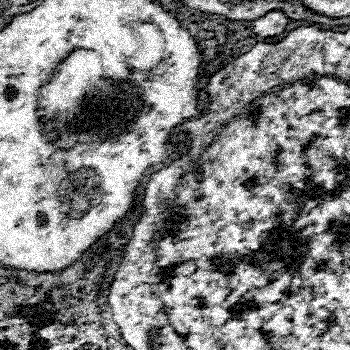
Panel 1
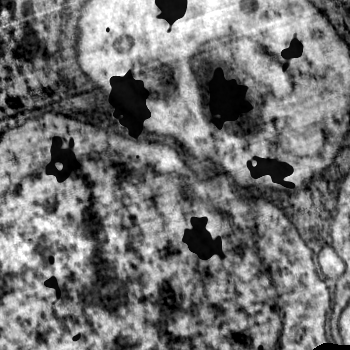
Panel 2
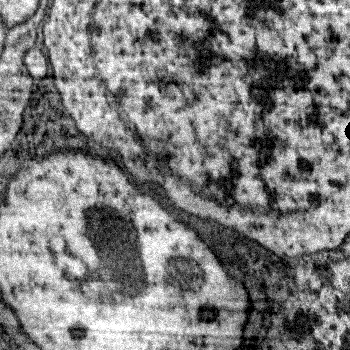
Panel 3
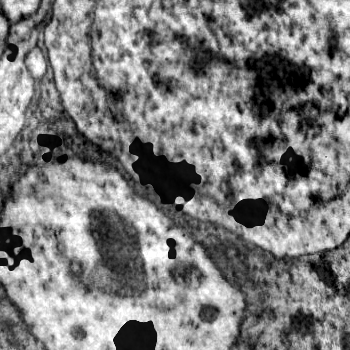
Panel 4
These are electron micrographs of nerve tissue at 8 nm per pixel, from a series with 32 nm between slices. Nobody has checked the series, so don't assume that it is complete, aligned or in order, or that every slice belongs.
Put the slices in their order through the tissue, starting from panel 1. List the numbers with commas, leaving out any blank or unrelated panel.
1, 2, 3, 4

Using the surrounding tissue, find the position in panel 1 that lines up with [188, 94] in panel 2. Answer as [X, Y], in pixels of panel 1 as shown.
[95, 159]

